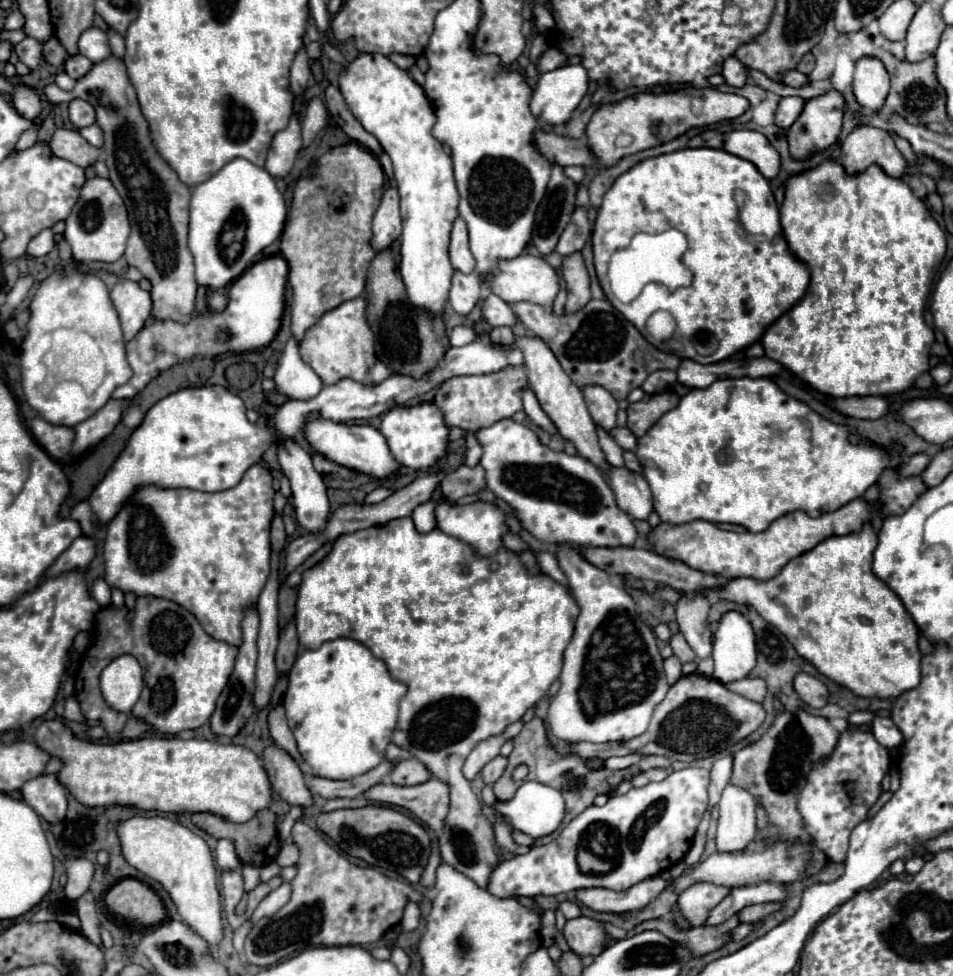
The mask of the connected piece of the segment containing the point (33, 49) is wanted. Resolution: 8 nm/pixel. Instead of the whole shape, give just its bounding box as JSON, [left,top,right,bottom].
[13,37,43,71]

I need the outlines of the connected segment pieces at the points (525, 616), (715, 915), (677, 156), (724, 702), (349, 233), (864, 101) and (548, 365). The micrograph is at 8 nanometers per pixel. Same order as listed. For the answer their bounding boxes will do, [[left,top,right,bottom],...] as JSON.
[[295,517,579,889],[705,883,785,927],[591,147,809,363],[571,673,765,761],[281,143,383,341],[853,57,889,113],[515,335,609,471]]

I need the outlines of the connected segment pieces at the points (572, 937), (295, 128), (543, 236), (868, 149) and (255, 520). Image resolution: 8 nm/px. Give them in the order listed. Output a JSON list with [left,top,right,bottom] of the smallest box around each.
[[563,917,609,957],[265,113,301,177],[533,165,577,255],[839,125,905,177],[105,465,273,645]]

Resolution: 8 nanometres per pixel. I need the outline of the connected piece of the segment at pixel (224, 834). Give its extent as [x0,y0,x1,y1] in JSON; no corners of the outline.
[191,809,281,865]

